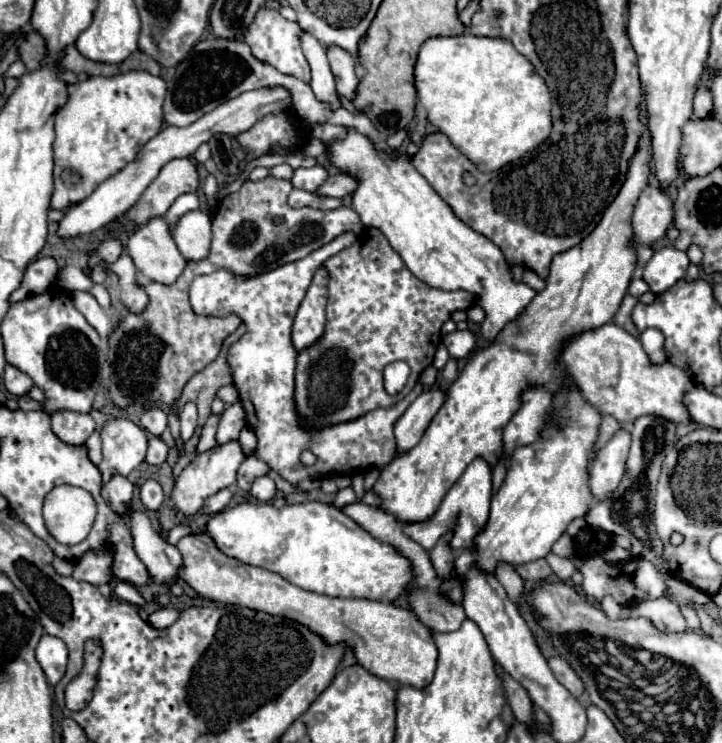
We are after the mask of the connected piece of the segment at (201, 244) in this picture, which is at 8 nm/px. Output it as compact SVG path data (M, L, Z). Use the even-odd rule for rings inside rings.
M200 209L192 213L184 213L184 217L180 217L180 221L176 223L172 235L180 253L188 261L204 259L208 255L210 239L212 239L210 215Z

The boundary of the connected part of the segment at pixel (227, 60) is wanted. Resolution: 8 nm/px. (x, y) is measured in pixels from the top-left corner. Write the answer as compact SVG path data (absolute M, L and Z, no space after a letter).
M208 37L208 39L194 45L194 51L190 51L188 57L174 69L174 77L168 83L168 95L164 101L164 121L168 125L174 125L174 127L190 125L190 123L198 121L200 117L204 117L206 113L210 113L212 109L216 109L218 105L222 105L224 101L230 101L230 99L238 97L240 93L246 93L252 89L262 89L264 85L284 85L284 89L288 89L292 93L292 103L294 103L292 113L298 121L302 121L302 123L332 123L332 125L352 127L358 133L366 135L376 145L376 149L386 153L390 159L398 159L398 151L388 147L386 139L380 137L378 129L372 125L372 121L368 121L368 117L364 117L364 113L352 115L344 107L330 111L328 105L320 103L314 97L308 83L304 83L296 77L290 77L290 75L282 75L274 67L260 63L256 57L252 57L250 47L240 39Z

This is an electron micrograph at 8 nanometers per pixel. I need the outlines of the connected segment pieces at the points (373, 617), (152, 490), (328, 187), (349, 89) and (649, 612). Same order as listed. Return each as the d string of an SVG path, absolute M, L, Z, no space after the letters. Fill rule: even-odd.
M208 533L186 535L178 541L176 547L180 549L180 553L184 557L184 569L182 569L180 577L200 595L204 595L212 601L218 601L218 603L242 605L242 607L248 607L252 611L264 611L264 613L270 613L274 617L288 617L292 621L300 621L300 625L312 629L312 633L322 637L326 645L344 643L348 649L354 651L354 657L356 657L358 665L362 665L372 675L376 675L380 679L386 679L390 683L408 685L408 687L416 687L416 689L424 689L432 683L432 677L434 677L434 671L436 671L436 661L438 661L438 649L436 649L436 643L434 643L432 629L426 627L412 609L402 609L402 607L398 607L394 603L386 603L386 601L336 599L336 597L326 597L326 595L318 595L318 593L312 593L312 591L304 591L304 589L284 581L278 573L266 571L262 567L246 565L246 563L242 563L234 557L224 555L216 547L216 543L212 541L212 537Z
M148 479L148 481L140 487L140 499L142 499L142 503L146 505L146 509L158 511L160 505L164 503L164 493L162 493L160 483L154 481L154 479Z
M336 173L332 175L316 193L328 195L328 197L346 197L356 191L356 179L350 173Z
M328 47L326 55L328 55L328 61L330 61L332 73L336 77L338 95L352 101L352 97L356 97L356 85L360 83L354 57L340 47Z
M664 596L632 605L632 618L638 618L640 615L652 621L660 631L683 632L687 628L680 608Z

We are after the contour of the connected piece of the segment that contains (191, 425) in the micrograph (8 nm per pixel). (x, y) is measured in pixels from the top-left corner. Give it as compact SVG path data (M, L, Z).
M188 403L182 411L182 433L180 433L182 439L188 441L194 435L196 427L198 427L198 409L194 403Z

